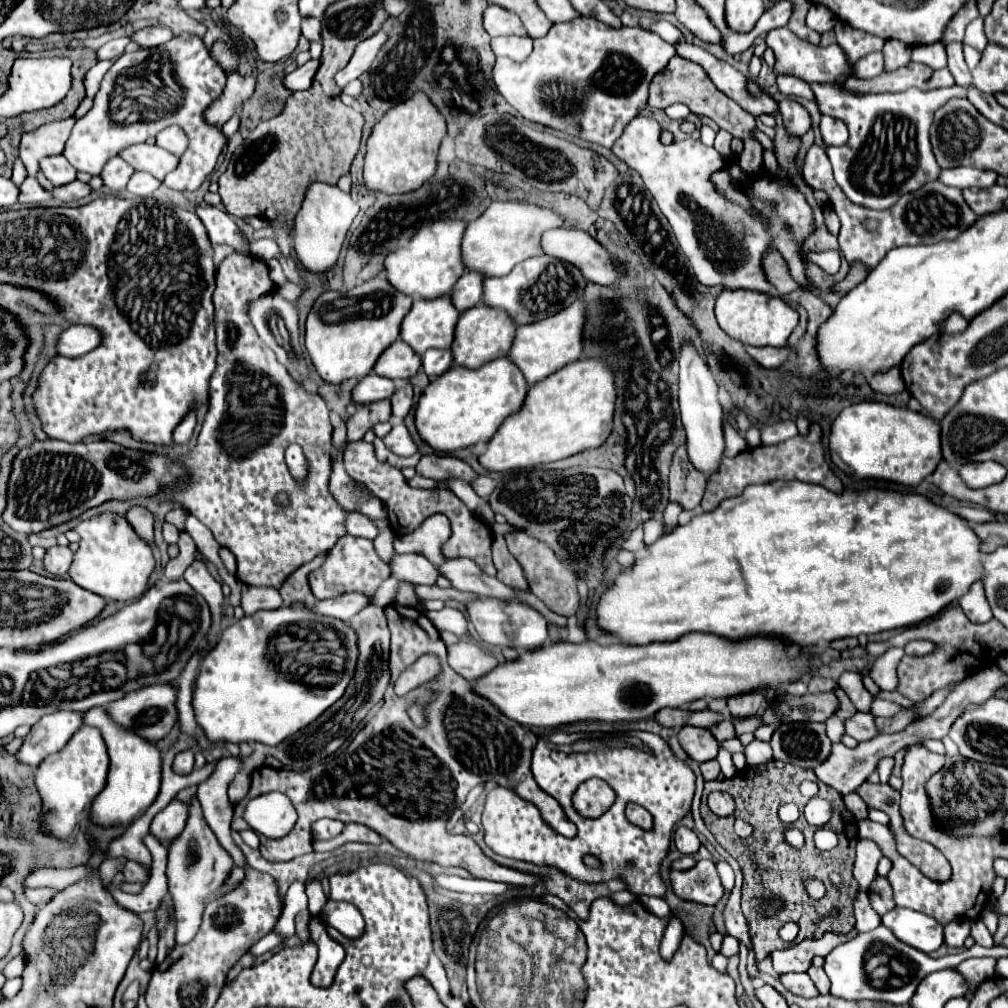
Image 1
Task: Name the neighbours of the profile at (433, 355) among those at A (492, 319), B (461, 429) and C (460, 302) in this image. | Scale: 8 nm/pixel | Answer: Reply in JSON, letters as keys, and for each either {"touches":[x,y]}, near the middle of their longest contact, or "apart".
{"A":{"touches":[452,355]},"B":{"touches":[443,373]},"C":"apart"}

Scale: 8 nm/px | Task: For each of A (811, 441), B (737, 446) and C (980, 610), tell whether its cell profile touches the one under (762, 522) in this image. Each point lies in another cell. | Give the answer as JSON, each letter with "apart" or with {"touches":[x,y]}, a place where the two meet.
{"A":{"touches":[770,482]},"B":"apart","C":{"touches":[968,590]}}

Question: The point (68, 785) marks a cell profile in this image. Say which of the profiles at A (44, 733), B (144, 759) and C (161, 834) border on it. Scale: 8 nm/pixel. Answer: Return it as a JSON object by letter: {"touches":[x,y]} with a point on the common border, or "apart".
{"A":{"touches":[61,749]},"B":{"touches":[107,754]},"C":"apart"}

